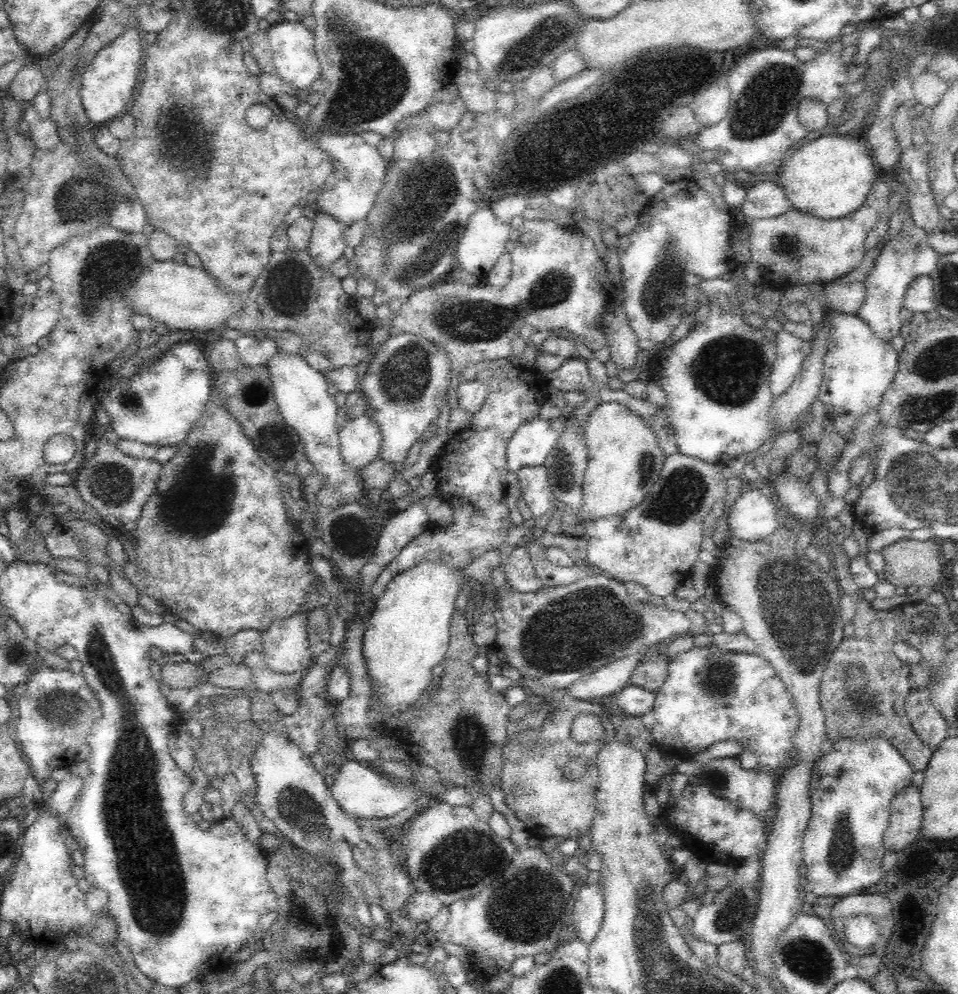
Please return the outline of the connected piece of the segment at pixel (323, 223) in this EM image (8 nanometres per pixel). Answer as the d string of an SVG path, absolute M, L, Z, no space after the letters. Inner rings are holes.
M318 214L314 218L312 236L308 242L308 254L320 268L330 268L338 258L344 256L344 224L340 224L330 214Z

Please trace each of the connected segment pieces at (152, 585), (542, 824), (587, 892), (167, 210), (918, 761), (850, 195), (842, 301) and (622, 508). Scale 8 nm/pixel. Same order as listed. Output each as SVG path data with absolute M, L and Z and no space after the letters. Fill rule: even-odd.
M212 370L212 396L206 404L206 410L204 414L196 420L194 428L190 430L188 438L180 444L180 450L178 454L174 454L170 458L168 464L162 466L162 472L160 472L160 480L158 480L158 486L156 490L150 494L150 498L146 500L142 512L140 512L140 518L136 522L136 528L134 528L134 538L136 538L136 544L134 544L134 558L136 558L136 570L138 570L138 576L136 576L136 590L138 594L142 596L150 596L154 598L160 606L168 608L168 612L176 614L180 620L186 620L190 622L192 626L196 626L204 636L208 638L214 638L214 640L226 640L242 630L268 630L270 626L286 620L286 618L294 618L294 614L298 612L310 612L312 606L308 606L308 598L312 596L312 590L316 590L316 584L322 584L318 574L312 572L312 554L310 554L310 540L304 538L302 530L300 530L300 524L292 522L288 518L288 512L286 512L286 506L284 506L284 500L282 500L282 492L286 490L282 486L282 480L276 478L276 472L272 466L266 464L266 460L262 460L260 452L254 448L250 436L244 432L242 424L226 412L226 406L218 394L218 388L216 388L216 380L218 374Z
M558 690L550 696L550 700L556 704L556 710L550 712L546 724L540 730L524 728L516 736L512 736L510 742L502 748L504 754L504 766L502 766L502 792L506 796L506 806L516 812L518 820L526 824L526 832L530 832L532 840L546 840L552 836L562 838L582 838L586 832L590 832L594 824L594 816L598 812L596 794L598 794L598 768L596 768L596 756L602 752L604 744L610 742L614 736L614 726L608 720L608 714L602 706L576 700L566 690ZM578 714L594 714L604 724L604 736L596 742L578 744L572 740L572 722ZM572 758L584 758L588 762L588 770L582 778L570 780L564 776L564 768L570 764Z
M586 884L580 888L578 898L574 902L574 928L582 944L592 944L600 932L602 920L604 920L604 886L598 884Z
M178 6L174 8L174 16L170 20L170 24L156 34L156 42L146 46L144 50L144 60L142 60L142 66L146 66L146 76L144 76L144 82L140 86L140 92L138 92L138 98L132 100L132 110L128 108L128 112L134 116L136 120L136 128L134 128L134 134L126 140L122 140L122 146L120 146L120 152L118 152L118 164L122 168L122 172L128 176L130 184L134 186L136 190L136 196L140 200L140 204L144 206L144 212L146 212L146 222L152 224L158 232L166 232L168 236L172 236L182 248L190 248L190 252L194 252L200 262L202 262L202 270L208 272L208 276L212 276L220 288L224 288L228 294L236 294L244 300L244 296L250 292L250 288L254 286L254 282L260 278L260 274L268 268L270 264L270 256L272 256L272 236L274 232L284 224L284 218L288 216L288 212L298 206L298 200L300 198L314 198L318 192L324 190L324 184L326 184L326 178L334 174L334 160L330 160L322 148L318 148L316 144L310 144L310 140L304 136L304 130L302 126L296 126L294 122L290 122L284 114L284 110L280 108L280 104L272 98L272 96L266 96L262 90L260 90L260 84L256 80L256 76L250 74L250 70L246 68L244 60L244 50L242 50L242 44L238 40L234 40L232 36L224 34L224 32L214 32L210 28L204 28L200 26L198 22L190 20L188 14L184 10L180 10ZM254 104L264 104L272 110L272 118L270 122L260 128L260 130L252 130L248 126L248 120L246 118L246 112L250 106Z
M866 600L858 604L852 620L854 636L842 640L842 644L834 650L818 684L820 704L826 716L826 736L834 744L850 738L882 738L900 752L914 772L926 772L932 760L932 750L916 736L912 722L906 716L906 698L912 694L908 678L910 666L900 662L892 648L900 632L912 626L928 624L930 616L932 608L926 606L926 602L910 602L908 606L898 606L892 612L878 612ZM852 668L862 670L864 680L856 682L856 686L852 684L850 688L848 672Z
M820 136L806 146L798 148L788 160L786 166L782 166L782 172L774 178L780 182L780 186L786 190L786 198L790 200L792 208L798 212L804 212L808 216L818 216L820 220L842 220L844 216L850 216L856 212L868 198L870 190L876 184L876 170L872 164L872 156L866 150L866 142L862 136Z
M850 282L850 284L834 284L824 288L826 310L836 310L840 314L856 316L866 300L866 286L864 282Z
M604 402L588 418L584 432L586 432L586 446L588 446L588 468L584 472L582 506L578 510L582 522L586 522L586 518L606 520L610 516L622 516L622 514L630 512L632 508L638 508L638 504L642 504L646 500L646 496L650 494L650 490L654 488L656 480L660 478L660 474L664 470L664 462L666 462L666 456L664 456L652 428L648 428L648 424L638 414L628 410L626 406L622 406L618 402Z

